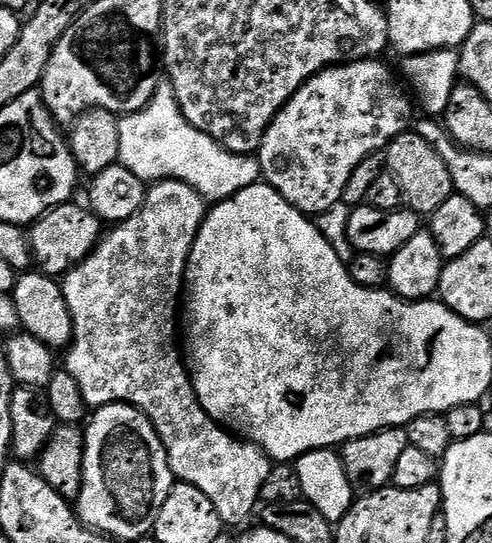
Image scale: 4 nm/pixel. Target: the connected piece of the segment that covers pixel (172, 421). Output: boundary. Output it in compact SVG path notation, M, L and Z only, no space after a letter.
M182 181L150 184L141 210L131 215L131 219L110 228L113 230L102 236L87 259L64 274L60 286L71 311L73 339L64 354L63 367L75 378L75 383L79 383L86 406L134 405L139 412L147 414L167 451L174 478L191 487L199 487L199 491L215 503L215 511L219 511L222 522L229 526L247 520L253 508L255 513L271 462L252 441L234 435L203 411L179 348L179 302L183 297L185 268L206 212L206 198Z

